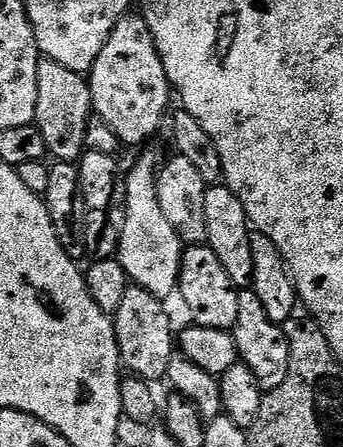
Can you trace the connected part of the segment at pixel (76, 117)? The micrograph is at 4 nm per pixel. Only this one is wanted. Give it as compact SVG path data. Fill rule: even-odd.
M42 58L39 62L39 102L35 106L34 118L54 161L63 164L77 164L80 161L87 151L87 126L94 115L88 79L82 73L61 66L59 62Z

